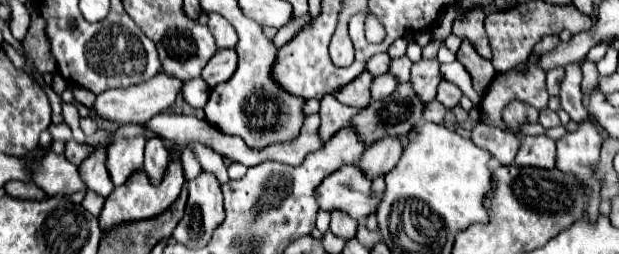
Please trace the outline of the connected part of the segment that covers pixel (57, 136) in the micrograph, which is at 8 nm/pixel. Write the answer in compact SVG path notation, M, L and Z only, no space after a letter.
M51 123L47 131L51 133L51 137L53 137L55 141L69 141L69 139L71 139L71 129L69 129L65 123L59 123L59 125Z

